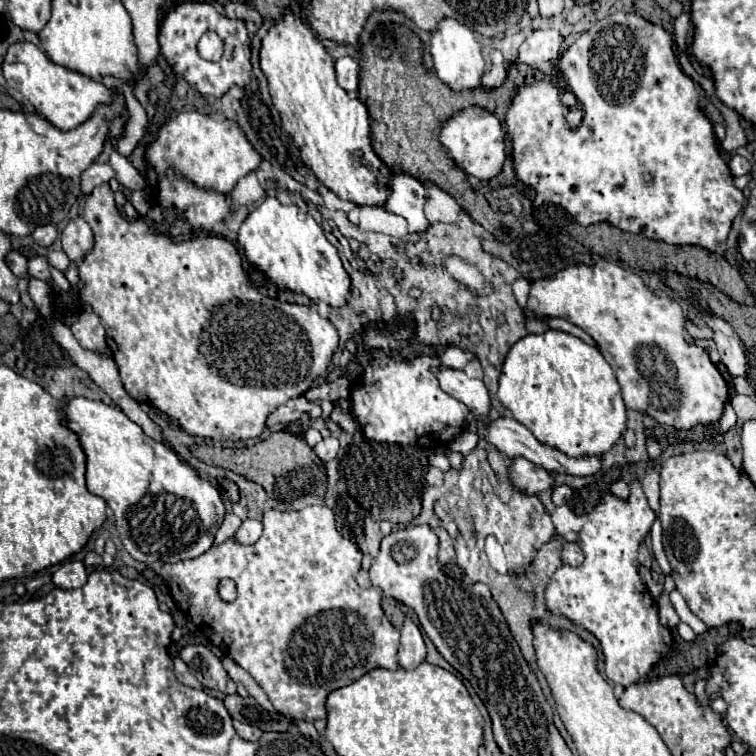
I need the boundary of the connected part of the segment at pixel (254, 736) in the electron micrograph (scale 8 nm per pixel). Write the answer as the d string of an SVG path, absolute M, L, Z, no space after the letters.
M234 720L234 728L236 728L236 732L238 732L240 738L250 740L250 742L256 742L256 740L262 736L262 730L260 730L260 728L250 726L250 724L242 724L242 722L238 722L238 720Z

